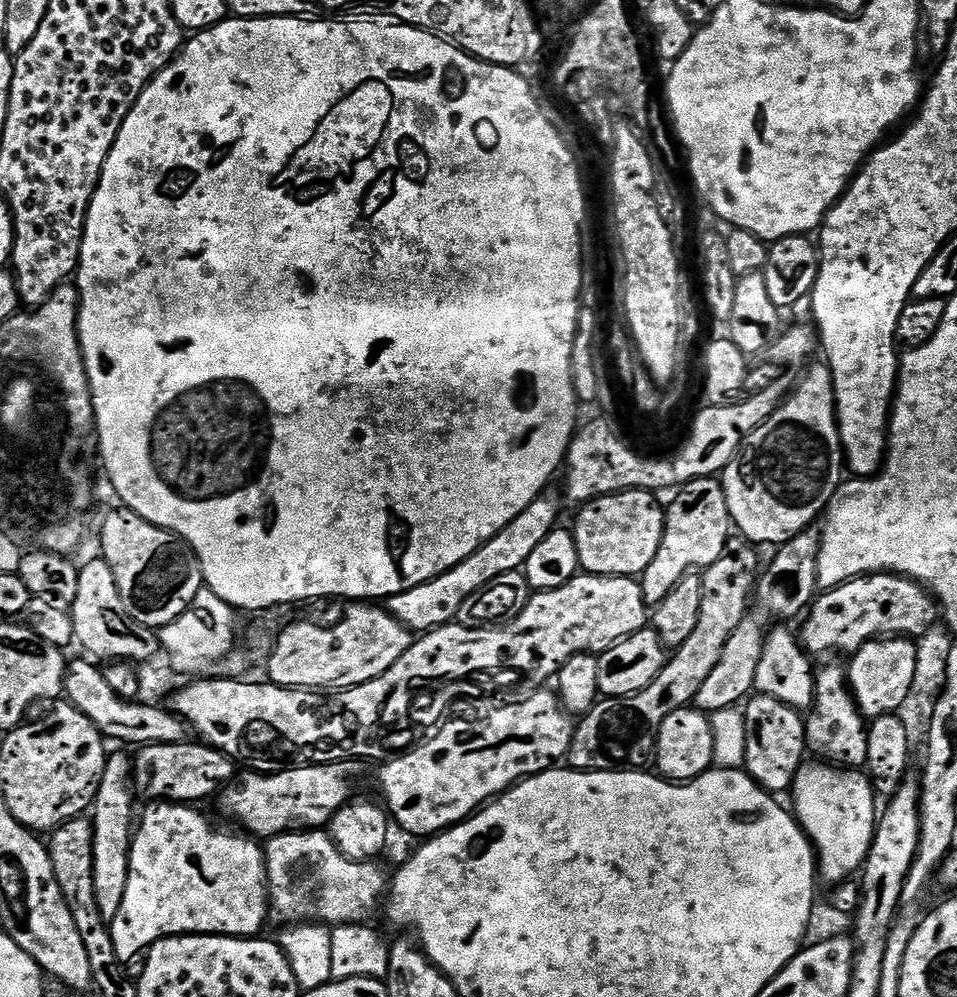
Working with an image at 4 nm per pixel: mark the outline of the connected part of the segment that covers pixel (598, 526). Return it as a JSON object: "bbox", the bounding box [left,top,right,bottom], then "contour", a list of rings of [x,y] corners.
{"bbox":[570,490,665,577],"contour":[[[643,490],[631,492],[616,492],[612,496],[599,496],[589,504],[583,505],[576,516],[576,525],[571,525],[570,531],[578,546],[581,569],[590,576],[630,576],[639,577],[640,573],[654,562],[654,554],[658,554],[664,534],[665,509],[660,508],[653,493]]]}

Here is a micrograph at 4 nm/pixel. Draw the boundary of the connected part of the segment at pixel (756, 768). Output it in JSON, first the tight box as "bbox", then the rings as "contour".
{"bbox":[743,694,806,794],"contour":[[[759,694],[753,695],[743,709],[746,718],[746,771],[773,794],[791,789],[800,765],[806,760],[804,729],[806,720],[795,708]]]}

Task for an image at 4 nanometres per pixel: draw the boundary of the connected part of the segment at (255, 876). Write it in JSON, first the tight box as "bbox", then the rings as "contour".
{"bbox":[110,802,270,962],"contour":[[[152,802],[147,805],[144,817],[139,817],[138,827],[132,838],[132,857],[130,858],[130,878],[126,882],[126,898],[122,898],[122,907],[118,914],[110,921],[112,937],[114,938],[114,954],[118,954],[121,962],[128,959],[136,952],[136,936],[150,946],[156,940],[163,940],[165,936],[239,936],[241,938],[256,938],[261,935],[260,927],[270,913],[270,889],[268,887],[268,868],[264,864],[264,848],[253,837],[247,834],[235,836],[232,832],[219,832],[202,813],[199,807],[175,802]]]}

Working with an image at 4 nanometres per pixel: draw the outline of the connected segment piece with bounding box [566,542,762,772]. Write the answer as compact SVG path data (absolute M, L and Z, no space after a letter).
M740 542L737 548L736 545L729 547L724 556L718 558L718 562L703 569L702 614L698 616L698 627L664 665L658 678L654 678L654 682L650 682L650 686L646 686L646 690L633 696L597 699L594 707L575 725L572 745L566 760L577 772L630 772L647 769L653 763L658 742L658 730L662 730L662 722L666 722L666 718L670 718L670 714L674 714L674 710L687 708L695 701L698 690L702 690L706 678L714 670L714 666L718 666L718 662L726 650L726 642L730 642L730 634L734 634L734 630L738 630L738 622L742 622L742 618L747 616L750 611L750 601L753 599L754 589L758 584L758 573L762 568L762 563L760 564L755 551L757 552L755 547Z

